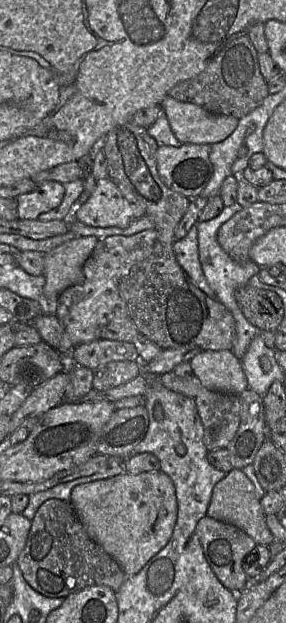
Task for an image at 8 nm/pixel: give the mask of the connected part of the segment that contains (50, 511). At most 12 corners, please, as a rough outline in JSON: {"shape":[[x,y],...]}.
{"shape":[[70,501],[38,508],[17,564],[49,598],[127,578]]}

